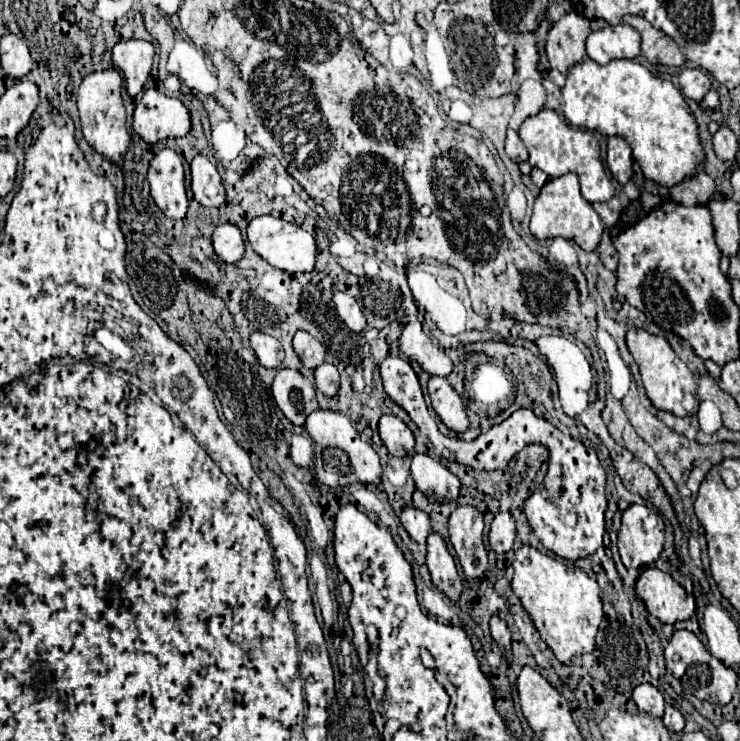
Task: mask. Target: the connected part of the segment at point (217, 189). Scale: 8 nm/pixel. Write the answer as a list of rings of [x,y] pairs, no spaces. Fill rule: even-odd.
[[[198,155],[190,163],[192,169],[192,195],[204,207],[220,207],[224,203],[226,191],[222,179],[216,171],[216,165],[208,161],[208,157]]]

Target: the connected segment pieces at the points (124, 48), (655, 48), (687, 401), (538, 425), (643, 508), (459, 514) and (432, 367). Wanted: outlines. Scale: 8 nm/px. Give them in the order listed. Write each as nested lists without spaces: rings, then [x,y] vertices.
[[[120,41],[112,49],[112,63],[118,67],[126,81],[126,91],[130,97],[136,97],[152,69],[154,59],[154,45],[148,41]]]
[[[626,15],[622,19],[622,23],[634,27],[640,35],[642,35],[642,55],[650,61],[650,63],[658,63],[658,65],[684,65],[684,55],[680,53],[680,49],[676,47],[676,43],[664,35],[662,31],[654,29],[644,17],[640,15]]]
[[[630,329],[626,333],[626,343],[628,343],[628,349],[630,349],[634,361],[638,363],[642,385],[644,385],[646,395],[652,401],[652,405],[656,409],[670,411],[678,417],[694,415],[698,411],[698,399],[696,399],[698,383],[696,383],[694,375],[690,373],[690,369],[686,367],[686,363],[672,351],[668,341],[660,335],[652,335],[644,329]]]
[[[518,411],[516,415],[512,415],[510,421],[520,423],[514,431],[506,431],[504,437],[512,433],[518,435],[514,439],[534,439],[536,443],[542,443],[550,451],[550,481],[546,481],[546,489],[534,491],[524,501],[524,513],[532,531],[542,541],[542,545],[548,551],[556,553],[558,557],[576,561],[592,555],[602,545],[602,535],[606,533],[604,529],[606,473],[600,467],[596,451],[592,447],[586,447],[582,441],[564,435],[550,421],[536,417],[534,413]]]
[[[630,505],[622,513],[622,527],[618,531],[618,549],[622,563],[630,569],[652,565],[664,545],[664,521],[648,505]]]
[[[460,505],[450,515],[448,521],[450,543],[456,551],[464,575],[470,579],[484,577],[488,569],[488,555],[482,543],[482,529],[484,529],[482,513],[470,505]]]
[[[418,321],[404,325],[400,335],[400,351],[430,375],[448,377],[452,373],[452,361],[438,345],[432,343]]]

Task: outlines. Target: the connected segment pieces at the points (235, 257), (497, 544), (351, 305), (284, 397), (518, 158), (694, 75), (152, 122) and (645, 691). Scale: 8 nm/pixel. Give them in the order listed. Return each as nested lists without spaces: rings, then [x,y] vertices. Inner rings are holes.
[[[224,223],[214,229],[212,235],[212,245],[214,253],[224,261],[224,263],[238,263],[244,255],[244,239],[242,233],[236,225]]]
[[[498,513],[490,525],[490,547],[496,553],[508,553],[516,539],[516,525],[510,513]]]
[[[336,291],[332,295],[332,303],[336,307],[338,317],[346,323],[348,329],[360,333],[366,327],[366,319],[364,319],[364,315],[360,311],[360,305],[356,303],[356,299],[352,295],[348,295],[344,291]]]
[[[296,369],[278,371],[272,383],[272,395],[294,425],[304,425],[306,417],[318,409],[314,385]]]
[[[508,129],[508,137],[506,137],[506,155],[514,161],[514,163],[522,163],[528,161],[528,151],[524,147],[524,143],[520,141],[518,133]]]
[[[686,67],[680,73],[680,87],[688,99],[702,101],[704,95],[710,91],[712,83],[710,83],[710,77],[702,69],[688,69]]]
[[[148,89],[134,109],[134,131],[150,145],[162,139],[184,137],[190,131],[190,113],[176,97]]]
[[[642,683],[632,691],[632,699],[636,703],[636,707],[640,711],[646,711],[654,717],[662,717],[664,715],[664,697],[662,693],[652,687],[650,683]]]

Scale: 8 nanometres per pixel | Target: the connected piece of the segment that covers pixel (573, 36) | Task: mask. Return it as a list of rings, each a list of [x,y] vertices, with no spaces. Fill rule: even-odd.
[[[576,11],[564,15],[558,23],[554,23],[552,29],[548,31],[546,41],[546,55],[550,67],[566,75],[572,65],[584,61],[586,57],[584,41],[590,31],[592,31],[590,21],[584,15],[578,15]]]

